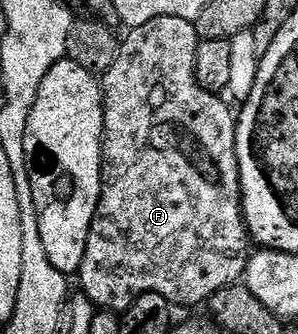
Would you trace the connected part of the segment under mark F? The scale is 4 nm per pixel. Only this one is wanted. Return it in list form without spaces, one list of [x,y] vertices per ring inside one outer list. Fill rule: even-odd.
[[[156,17],[152,21],[148,21],[144,25],[139,27],[129,28],[125,32],[125,37],[121,40],[118,55],[112,62],[110,68],[107,69],[106,73],[101,76],[100,82],[102,84],[102,110],[104,112],[104,138],[102,141],[102,196],[98,202],[98,208],[94,214],[94,220],[90,226],[90,232],[88,233],[88,245],[86,246],[86,252],[84,253],[84,261],[82,267],[78,270],[76,276],[77,282],[82,282],[80,287],[81,294],[88,296],[94,303],[95,308],[104,311],[113,311],[115,313],[124,313],[130,308],[132,304],[137,301],[140,296],[144,293],[160,293],[160,297],[164,297],[171,305],[177,305],[178,303],[182,307],[194,307],[197,303],[205,304],[209,301],[213,295],[224,290],[226,287],[233,287],[245,276],[246,264],[250,261],[252,254],[252,240],[250,238],[249,231],[246,230],[246,218],[242,216],[242,178],[238,172],[238,158],[236,157],[236,133],[234,132],[236,126],[236,115],[230,107],[225,98],[214,95],[210,91],[206,91],[196,81],[196,53],[198,52],[198,44],[200,42],[196,29],[194,28],[193,22],[184,17]]]

